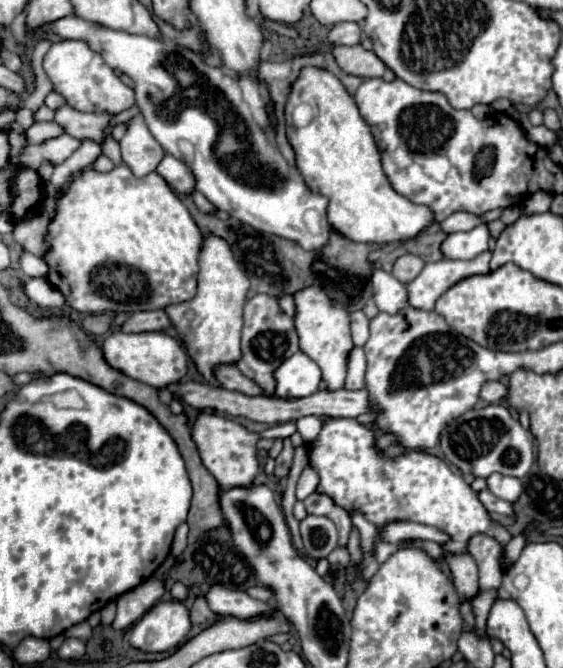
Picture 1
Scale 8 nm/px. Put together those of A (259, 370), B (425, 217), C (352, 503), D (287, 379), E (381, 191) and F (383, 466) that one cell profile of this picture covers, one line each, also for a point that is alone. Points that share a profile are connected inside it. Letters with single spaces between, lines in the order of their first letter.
A
B E
C F
D

